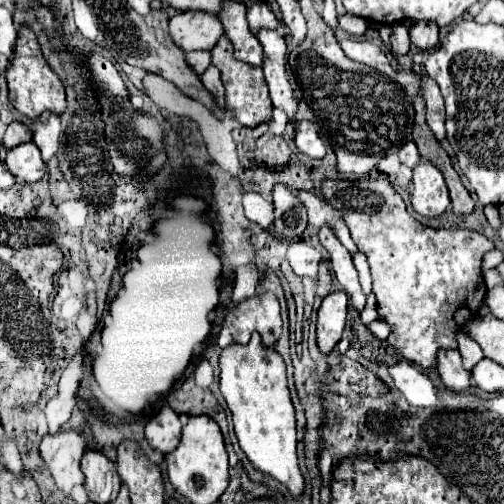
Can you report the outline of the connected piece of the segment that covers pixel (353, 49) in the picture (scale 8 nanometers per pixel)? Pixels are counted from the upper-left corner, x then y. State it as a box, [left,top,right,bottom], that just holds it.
[340,39,396,79]

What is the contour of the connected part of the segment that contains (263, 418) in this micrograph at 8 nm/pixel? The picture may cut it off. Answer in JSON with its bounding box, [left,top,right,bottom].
[220,333,304,499]

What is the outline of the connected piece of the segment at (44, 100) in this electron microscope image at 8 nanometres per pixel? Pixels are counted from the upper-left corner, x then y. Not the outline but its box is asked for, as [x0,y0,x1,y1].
[6,25,66,121]

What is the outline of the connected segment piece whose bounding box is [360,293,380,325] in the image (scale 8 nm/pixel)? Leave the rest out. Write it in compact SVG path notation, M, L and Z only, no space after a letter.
M372 293L368 295L368 303L366 303L364 311L360 313L360 319L362 319L362 323L364 323L364 325L368 325L368 323L372 323L372 321L380 319L380 317L378 317L378 311L376 311L376 297L374 297Z

